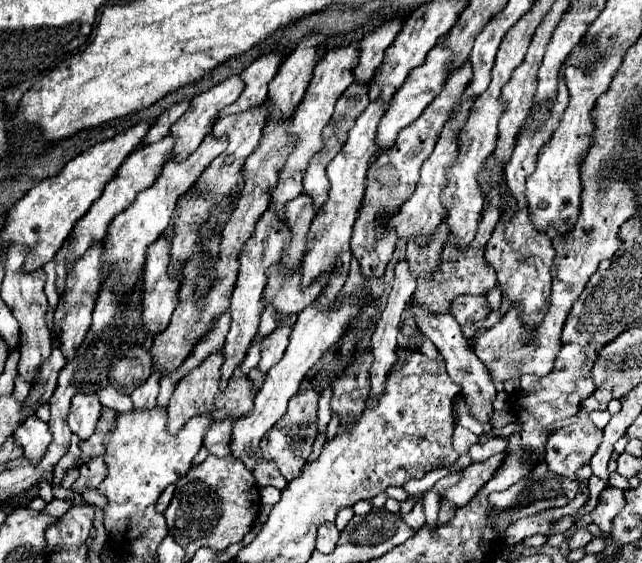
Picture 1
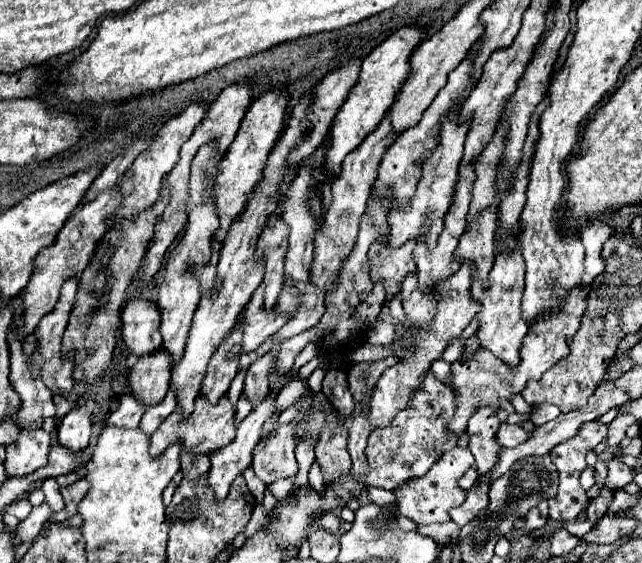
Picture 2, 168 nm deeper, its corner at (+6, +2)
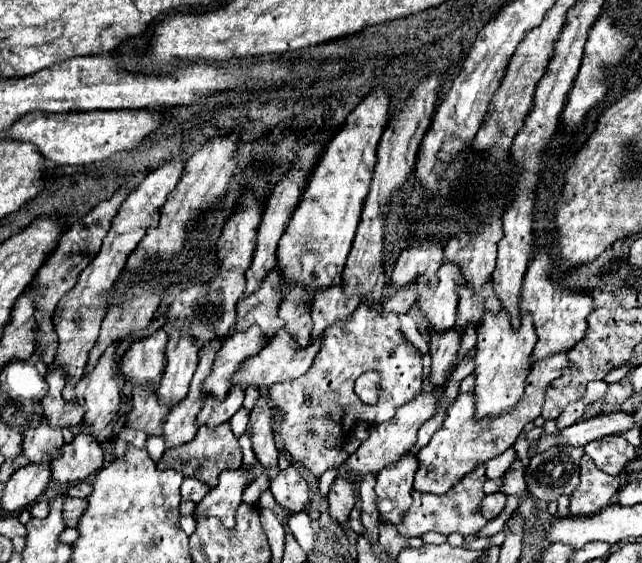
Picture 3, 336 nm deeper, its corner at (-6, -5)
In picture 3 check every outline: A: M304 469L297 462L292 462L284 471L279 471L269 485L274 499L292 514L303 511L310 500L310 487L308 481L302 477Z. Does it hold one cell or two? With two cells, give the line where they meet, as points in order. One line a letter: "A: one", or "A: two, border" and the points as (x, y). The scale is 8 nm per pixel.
A: one

